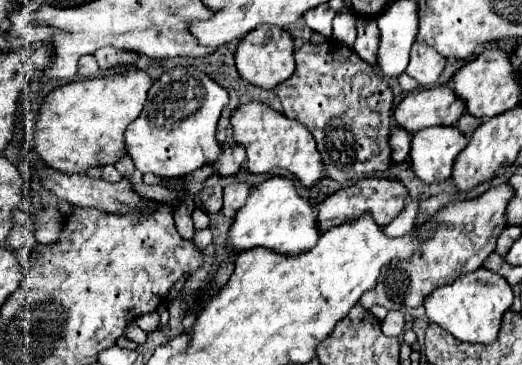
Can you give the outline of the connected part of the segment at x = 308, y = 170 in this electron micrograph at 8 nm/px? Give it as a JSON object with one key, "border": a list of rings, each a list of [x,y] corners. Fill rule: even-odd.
{"border":[[[248,102],[232,114],[230,124],[234,130],[234,142],[246,148],[246,168],[250,174],[264,174],[274,168],[288,170],[300,180],[304,188],[310,188],[316,180],[322,178],[324,168],[320,164],[320,152],[316,150],[316,142],[302,124],[296,124],[296,120],[274,112],[262,102]]]}

